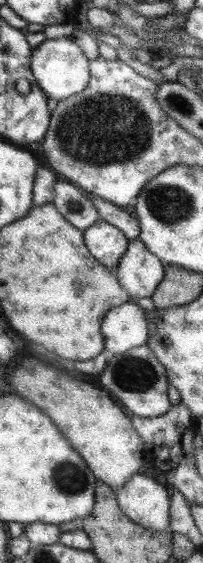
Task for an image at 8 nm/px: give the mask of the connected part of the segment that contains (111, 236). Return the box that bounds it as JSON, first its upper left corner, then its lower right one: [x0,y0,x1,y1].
[83,220,129,269]

